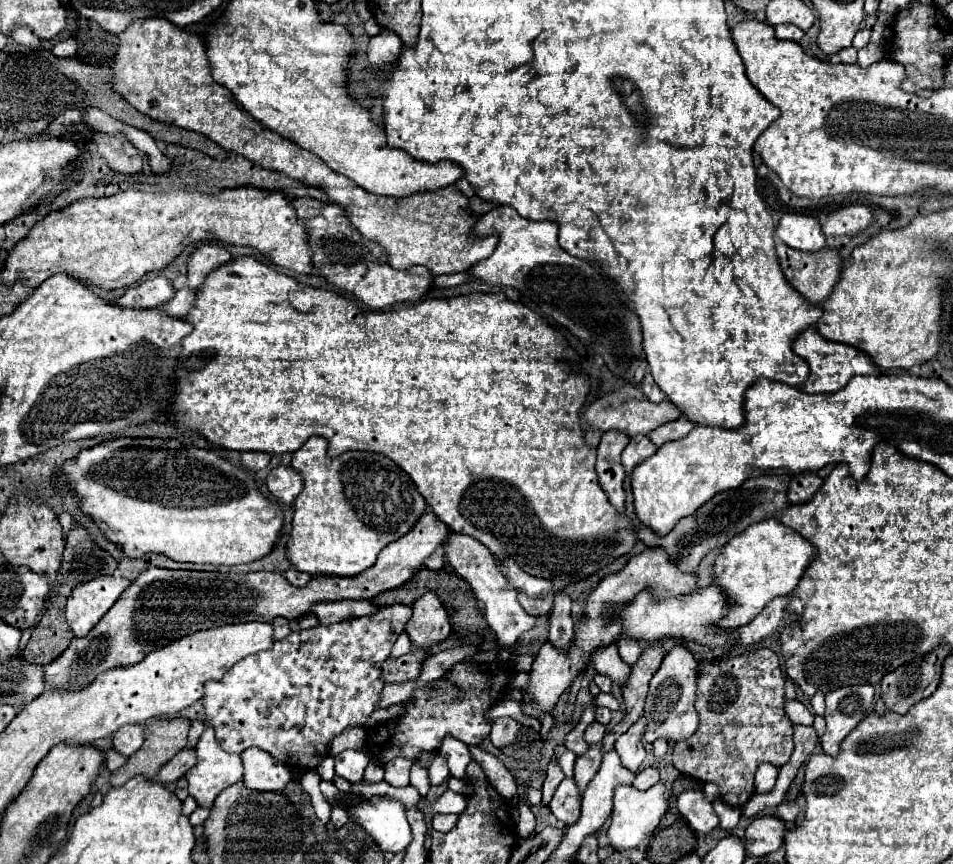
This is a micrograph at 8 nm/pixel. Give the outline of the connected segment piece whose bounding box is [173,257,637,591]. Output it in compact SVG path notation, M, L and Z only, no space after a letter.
M243 257L209 273L205 285L197 291L191 313L185 319L193 325L193 333L181 341L183 353L177 363L179 383L175 391L177 397L173 397L175 423L201 433L215 445L237 451L293 453L309 437L317 435L329 441L329 457L337 457L347 451L373 451L387 455L413 479L437 519L441 519L455 533L475 537L499 557L509 555L527 573L551 579L555 583L553 591L571 581L589 577L615 557L629 553L637 541L625 515L615 511L597 483L595 449L585 445L583 429L579 425L579 409L585 403L589 381L583 373L573 373L567 365L567 359L575 357L575 353L545 319L521 303L507 301L503 293L471 293L451 299L425 299L411 307L373 311L333 291L313 287L301 289L293 277L257 261L255 257Z

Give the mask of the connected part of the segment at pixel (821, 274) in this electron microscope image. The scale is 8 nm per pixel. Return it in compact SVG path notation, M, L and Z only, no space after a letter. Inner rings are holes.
M779 243L777 257L787 281L811 303L823 303L839 283L841 255L835 247L801 253L797 249L789 249L785 243Z

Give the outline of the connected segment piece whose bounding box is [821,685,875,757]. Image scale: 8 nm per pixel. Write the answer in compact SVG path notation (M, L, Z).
M853 685L841 687L827 693L825 721L827 731L821 737L821 747L827 755L835 757L839 753L841 741L865 719L869 707L873 705L875 689L873 685Z

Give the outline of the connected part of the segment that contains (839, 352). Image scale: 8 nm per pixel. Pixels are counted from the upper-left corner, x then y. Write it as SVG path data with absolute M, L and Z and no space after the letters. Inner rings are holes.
M809 327L807 331L803 331L795 343L793 343L793 351L803 357L809 367L811 367L811 375L807 379L807 383L803 385L803 389L807 393L837 393L841 391L851 377L855 375L881 375L883 371L877 369L877 365L873 365L873 361L869 359L867 353L861 353L859 349L851 347L851 345L845 345L845 343L835 343L835 341L829 341L825 337L821 337L817 333L815 327Z

